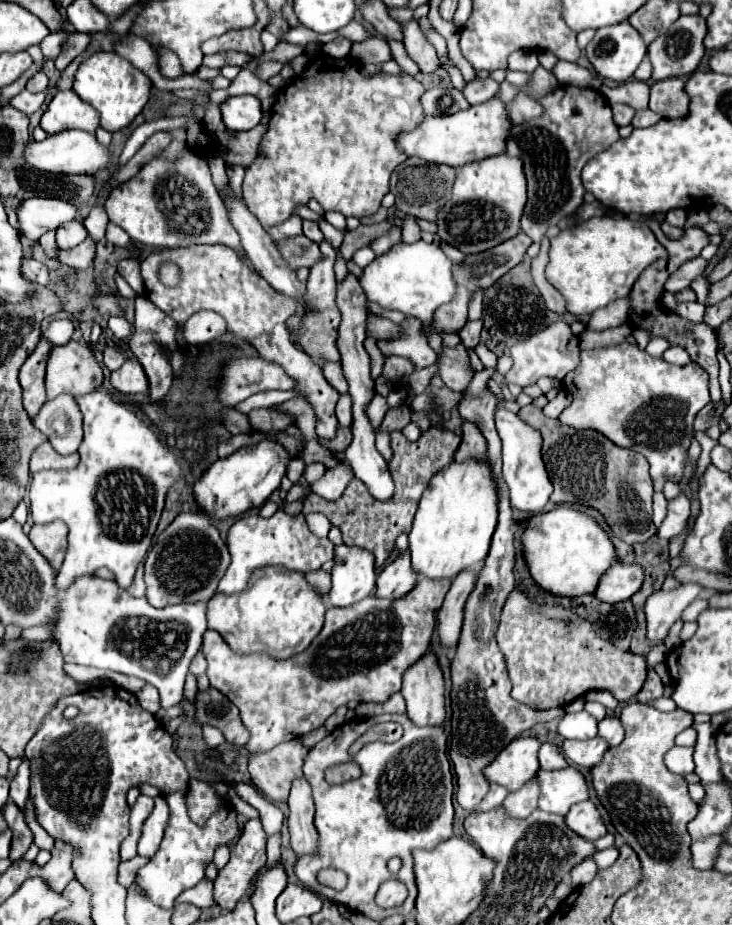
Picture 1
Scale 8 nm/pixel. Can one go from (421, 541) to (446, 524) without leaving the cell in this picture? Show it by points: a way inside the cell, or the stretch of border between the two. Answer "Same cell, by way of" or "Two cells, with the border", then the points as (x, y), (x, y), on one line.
Same cell, by way of (433, 528)

